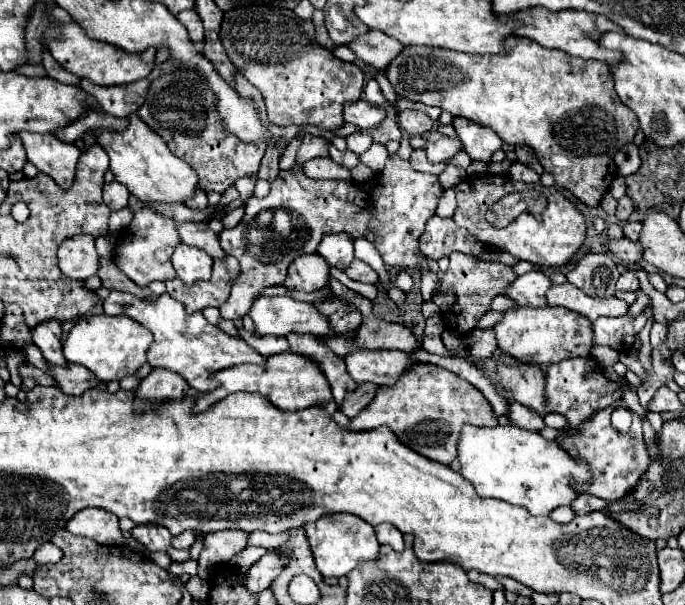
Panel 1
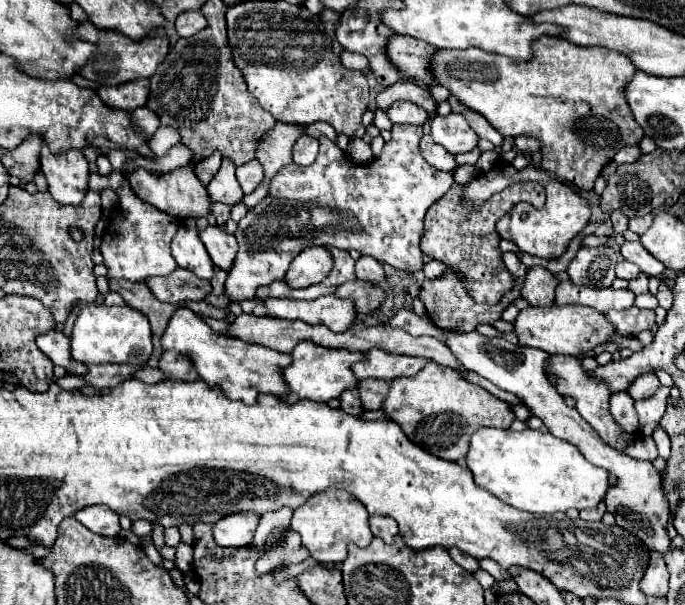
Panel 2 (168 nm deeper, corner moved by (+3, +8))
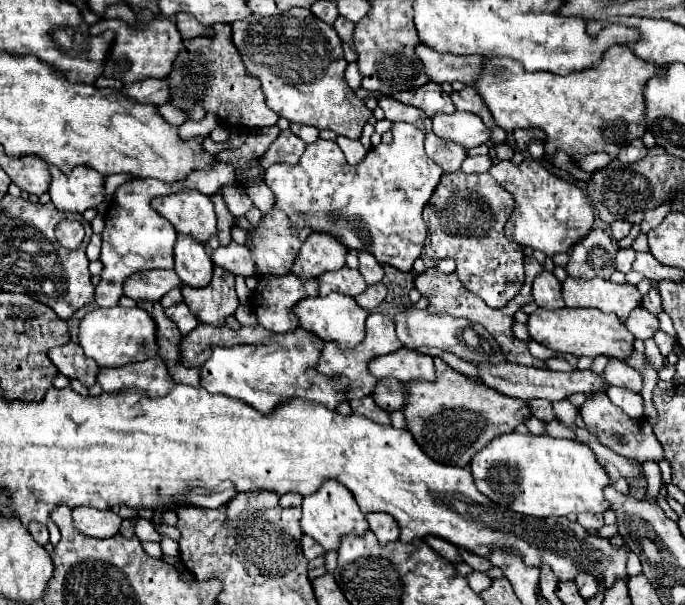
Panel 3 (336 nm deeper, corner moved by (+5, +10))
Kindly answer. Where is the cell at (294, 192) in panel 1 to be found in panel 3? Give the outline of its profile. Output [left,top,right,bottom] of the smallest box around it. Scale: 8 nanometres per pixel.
[248,121,442,275]

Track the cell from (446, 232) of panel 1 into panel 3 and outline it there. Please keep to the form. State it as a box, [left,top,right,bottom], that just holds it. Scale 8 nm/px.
[424,173,524,307]

